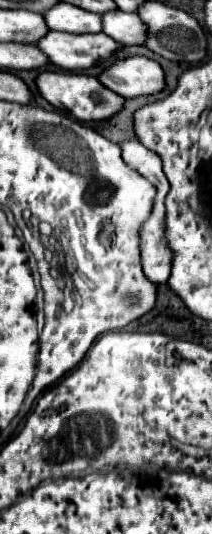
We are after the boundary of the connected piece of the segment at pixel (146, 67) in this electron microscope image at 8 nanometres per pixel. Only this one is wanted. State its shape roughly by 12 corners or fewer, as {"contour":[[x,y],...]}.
{"contour":[[113,58],[97,80],[123,98],[165,86],[159,62]]}

